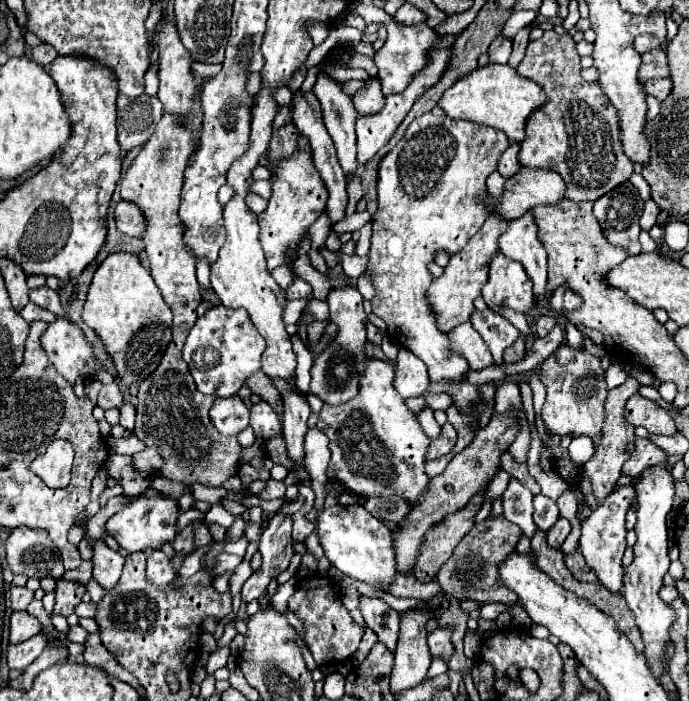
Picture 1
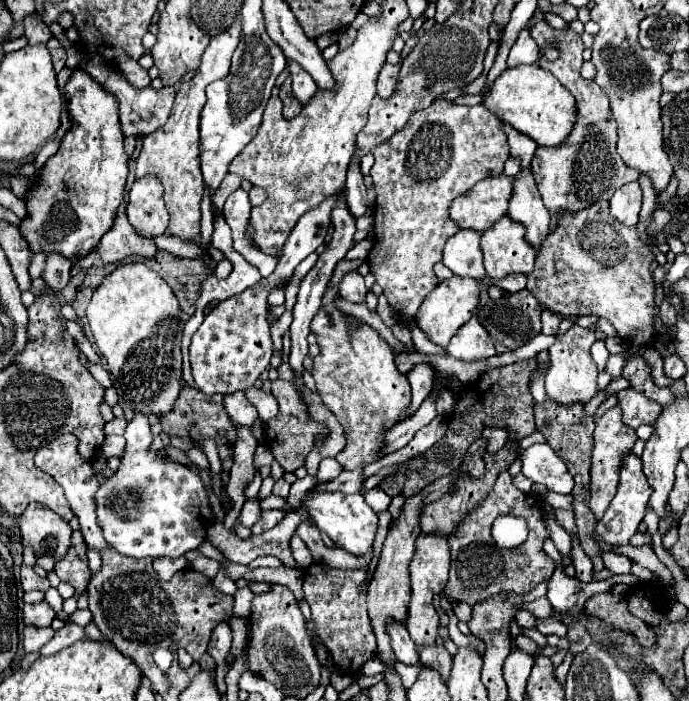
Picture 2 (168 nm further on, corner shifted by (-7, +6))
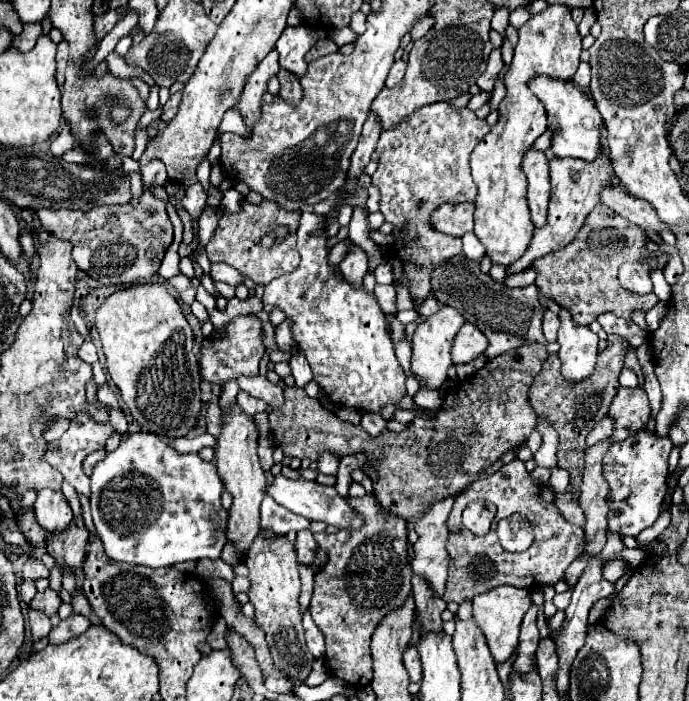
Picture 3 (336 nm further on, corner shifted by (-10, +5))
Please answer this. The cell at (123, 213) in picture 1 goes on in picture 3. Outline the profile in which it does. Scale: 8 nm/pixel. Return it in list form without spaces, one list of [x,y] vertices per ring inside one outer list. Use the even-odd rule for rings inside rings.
[[[151,160],[147,166],[141,166],[141,180],[143,180],[143,188],[159,188],[167,184],[167,172],[165,172],[165,164],[159,160]]]

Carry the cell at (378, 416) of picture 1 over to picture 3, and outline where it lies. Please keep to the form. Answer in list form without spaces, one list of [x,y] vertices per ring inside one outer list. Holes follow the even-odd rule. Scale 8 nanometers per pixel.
[[[301,212],[299,228],[297,228],[297,242],[299,242],[299,254],[301,264],[291,274],[283,274],[275,280],[271,280],[265,286],[263,300],[269,304],[275,304],[281,308],[293,322],[293,338],[297,340],[299,348],[305,350],[307,362],[313,370],[313,380],[325,390],[325,394],[341,406],[357,408],[361,412],[381,414],[381,410],[389,404],[399,404],[405,396],[405,372],[399,366],[395,358],[395,350],[391,344],[391,338],[387,334],[385,314],[379,308],[373,294],[367,294],[363,288],[355,290],[345,280],[339,280],[333,274],[333,268],[327,264],[327,252],[329,246],[325,230],[323,230],[323,218],[311,212]]]

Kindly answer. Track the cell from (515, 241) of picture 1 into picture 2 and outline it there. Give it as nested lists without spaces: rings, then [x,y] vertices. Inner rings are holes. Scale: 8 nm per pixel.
[[[522,167],[514,177],[508,215],[526,227],[526,239],[534,245],[534,249],[540,249],[540,243],[548,235],[550,215],[540,199],[540,191],[530,167]]]

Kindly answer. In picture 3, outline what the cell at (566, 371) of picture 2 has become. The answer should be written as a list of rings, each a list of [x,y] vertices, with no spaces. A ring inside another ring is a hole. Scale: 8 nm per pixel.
[[[563,308],[559,312],[561,328],[557,332],[561,374],[567,382],[581,382],[593,374],[597,362],[597,334],[587,326],[579,326],[571,320],[571,314]]]

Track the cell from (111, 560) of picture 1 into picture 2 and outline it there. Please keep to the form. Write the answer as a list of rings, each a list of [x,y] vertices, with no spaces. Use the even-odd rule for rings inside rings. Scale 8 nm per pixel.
[[[66,433],[66,435],[60,435],[56,437],[52,443],[48,443],[46,447],[38,449],[34,461],[36,461],[36,467],[40,467],[42,471],[46,471],[48,475],[52,475],[64,489],[66,493],[66,499],[74,511],[74,515],[80,519],[80,531],[86,539],[86,545],[96,549],[96,551],[102,551],[106,547],[110,547],[104,537],[102,537],[102,531],[96,523],[96,503],[94,503],[94,493],[98,491],[100,483],[92,471],[92,465],[90,461],[86,461],[84,457],[80,457],[78,453],[78,439],[72,435],[72,433]]]

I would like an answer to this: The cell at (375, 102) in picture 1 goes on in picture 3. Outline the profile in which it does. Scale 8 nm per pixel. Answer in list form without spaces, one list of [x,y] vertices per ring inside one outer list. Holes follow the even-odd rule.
[[[397,60],[397,62],[391,66],[391,70],[389,70],[389,76],[387,76],[387,80],[385,80],[385,86],[387,86],[387,88],[395,88],[395,86],[401,82],[401,78],[403,78],[405,68],[407,68],[407,64],[405,64],[403,60]]]

